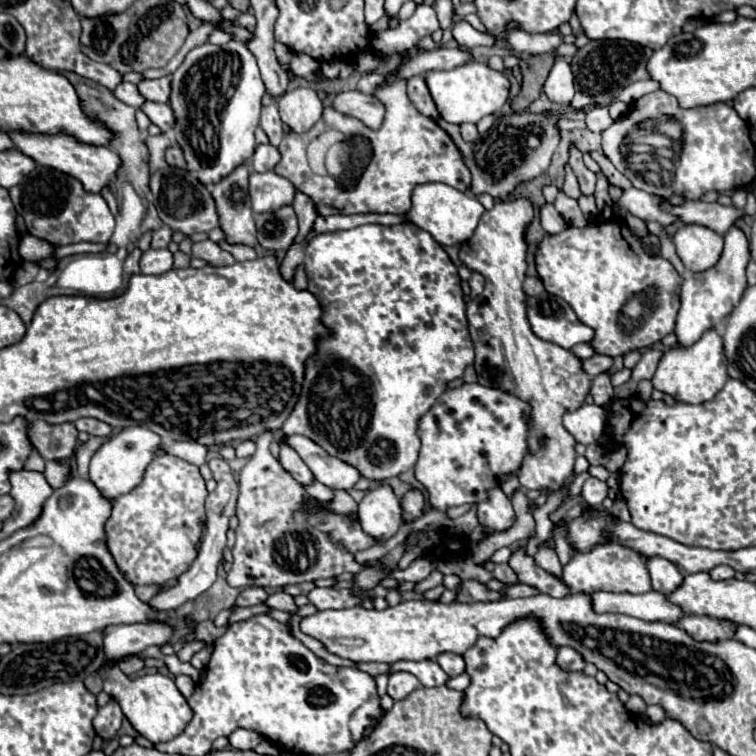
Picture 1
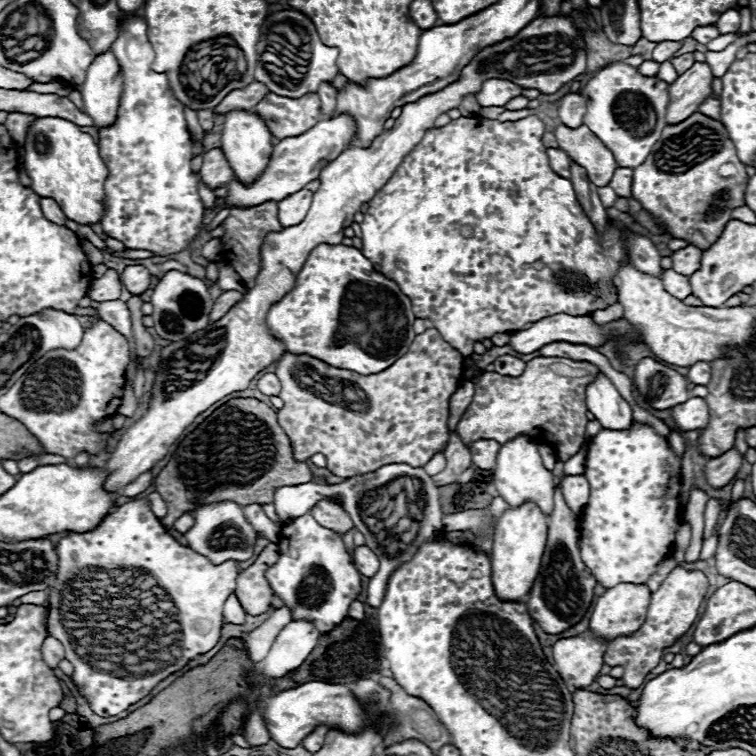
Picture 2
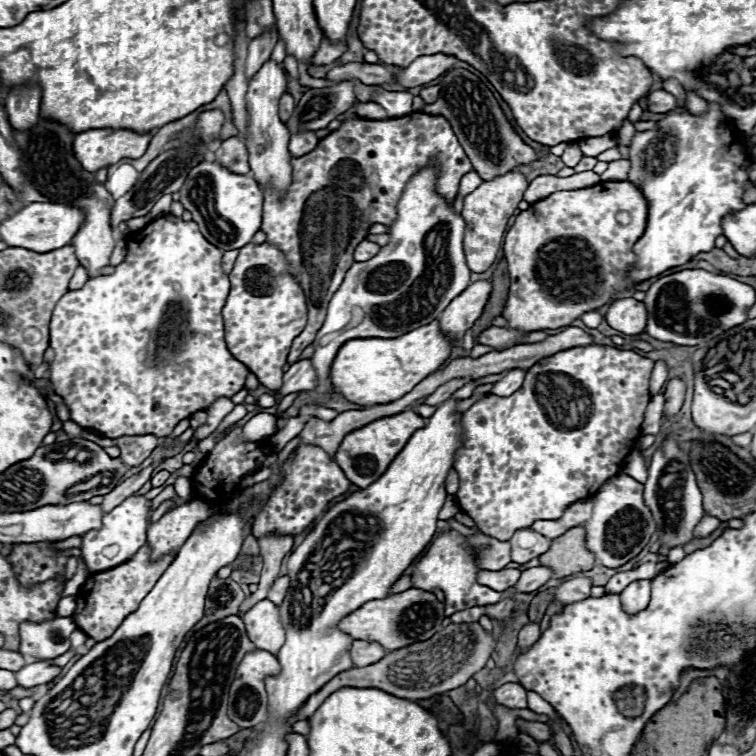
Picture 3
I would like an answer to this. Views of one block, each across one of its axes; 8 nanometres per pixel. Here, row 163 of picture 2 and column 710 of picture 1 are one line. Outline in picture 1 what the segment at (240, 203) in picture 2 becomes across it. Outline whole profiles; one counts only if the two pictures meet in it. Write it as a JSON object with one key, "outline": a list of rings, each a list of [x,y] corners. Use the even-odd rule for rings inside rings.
{"outline":[[[736,226],[724,236],[724,252],[720,262],[704,272],[692,274],[682,284],[682,306],[676,316],[676,328],[674,334],[678,338],[678,344],[682,348],[690,348],[690,344],[696,344],[704,332],[708,332],[712,326],[718,326],[740,302],[744,290],[746,290],[746,264],[750,260],[750,248],[748,240],[742,230]]]}

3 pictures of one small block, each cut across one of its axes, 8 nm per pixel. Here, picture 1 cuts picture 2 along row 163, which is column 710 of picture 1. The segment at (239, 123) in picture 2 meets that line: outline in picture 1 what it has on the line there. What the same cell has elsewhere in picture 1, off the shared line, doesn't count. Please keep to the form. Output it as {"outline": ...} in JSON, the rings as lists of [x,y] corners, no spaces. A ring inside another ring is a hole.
{"outline":[[[686,224],[674,234],[674,244],[684,266],[692,272],[704,272],[722,256],[722,236],[700,224]]]}

